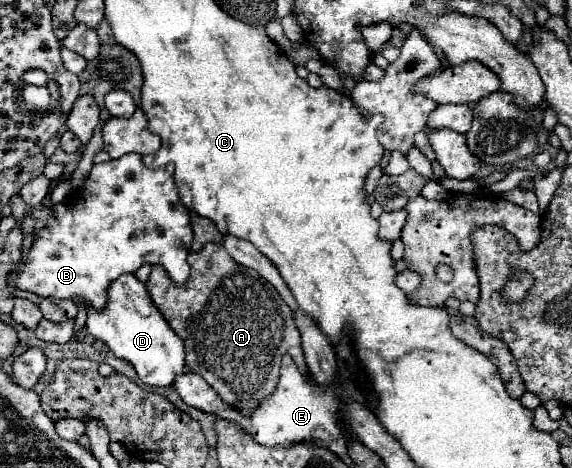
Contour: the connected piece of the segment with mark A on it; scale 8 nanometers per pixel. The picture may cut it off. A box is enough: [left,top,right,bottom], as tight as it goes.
[148,244,306,414]

